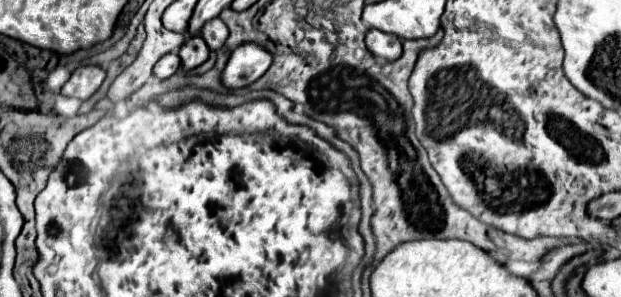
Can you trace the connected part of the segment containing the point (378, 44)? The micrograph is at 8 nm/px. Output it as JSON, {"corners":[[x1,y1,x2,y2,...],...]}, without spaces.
{"corners":[[370,28,366,32,366,46,376,58,384,58,388,62,392,62,394,58,400,58,400,54,402,54,400,38,394,34,376,30,376,28]]}

